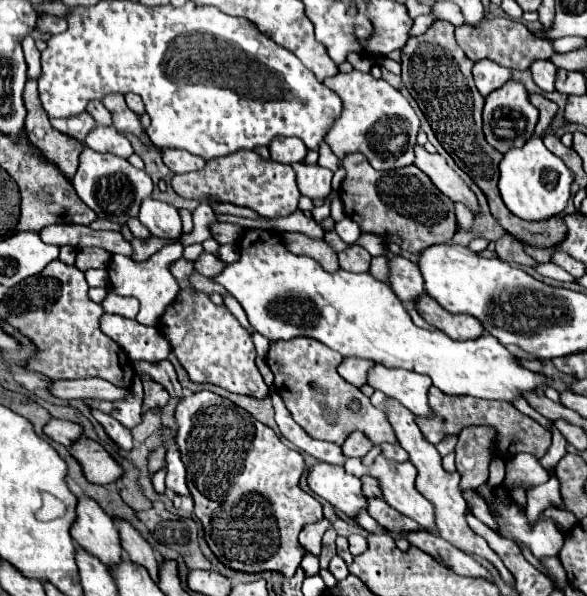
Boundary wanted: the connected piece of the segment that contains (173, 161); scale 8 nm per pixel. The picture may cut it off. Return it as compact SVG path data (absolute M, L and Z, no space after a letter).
M163 148L161 152L165 166L175 172L175 174L183 174L183 172L193 172L193 170L201 170L205 166L205 160L193 154L187 154L187 150L175 150L175 148Z

